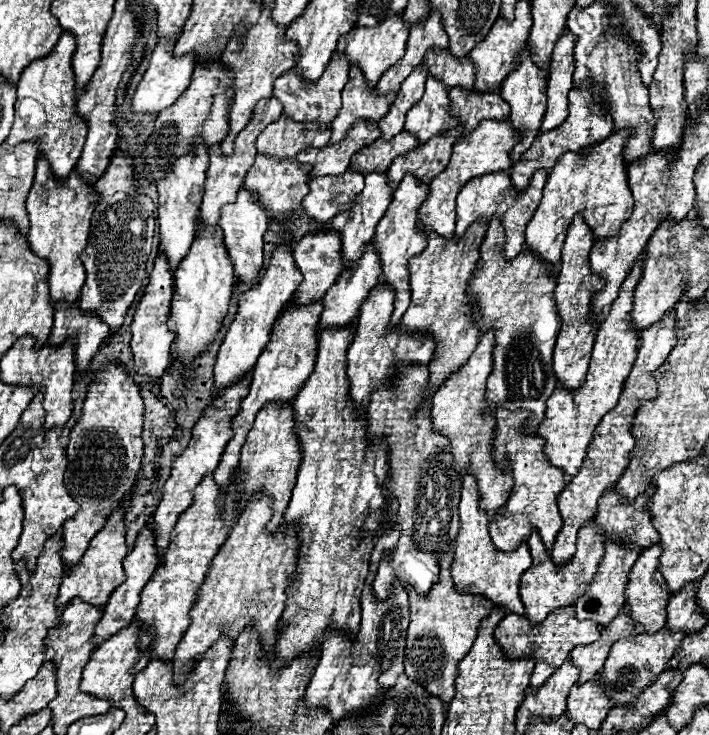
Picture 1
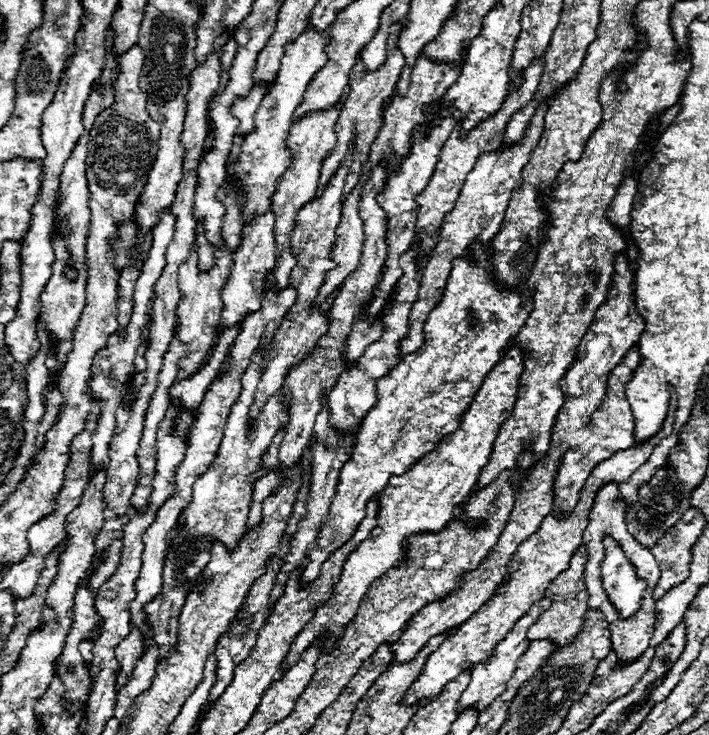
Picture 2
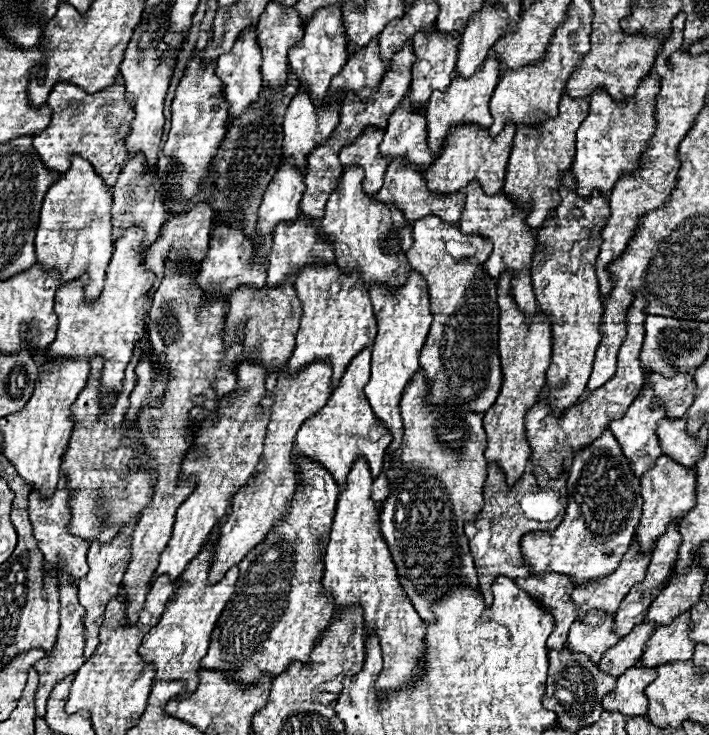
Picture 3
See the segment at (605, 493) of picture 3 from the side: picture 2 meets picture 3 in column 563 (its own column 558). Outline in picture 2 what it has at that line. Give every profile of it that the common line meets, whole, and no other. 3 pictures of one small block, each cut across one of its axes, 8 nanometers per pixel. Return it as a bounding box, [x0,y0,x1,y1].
[404,408,676,706]

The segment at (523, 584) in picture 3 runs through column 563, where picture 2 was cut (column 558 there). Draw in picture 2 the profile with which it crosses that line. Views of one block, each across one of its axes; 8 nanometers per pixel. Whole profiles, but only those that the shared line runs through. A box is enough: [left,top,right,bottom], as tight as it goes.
[528,546,588,648]

